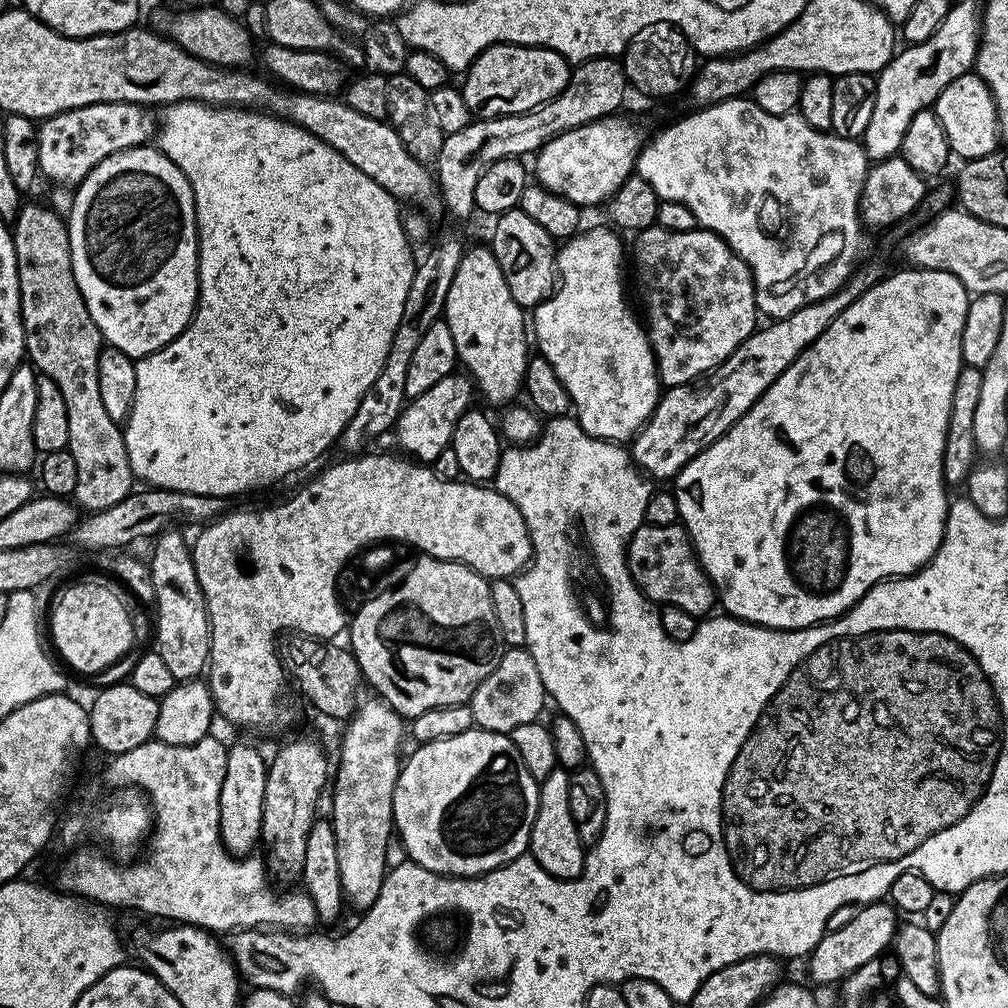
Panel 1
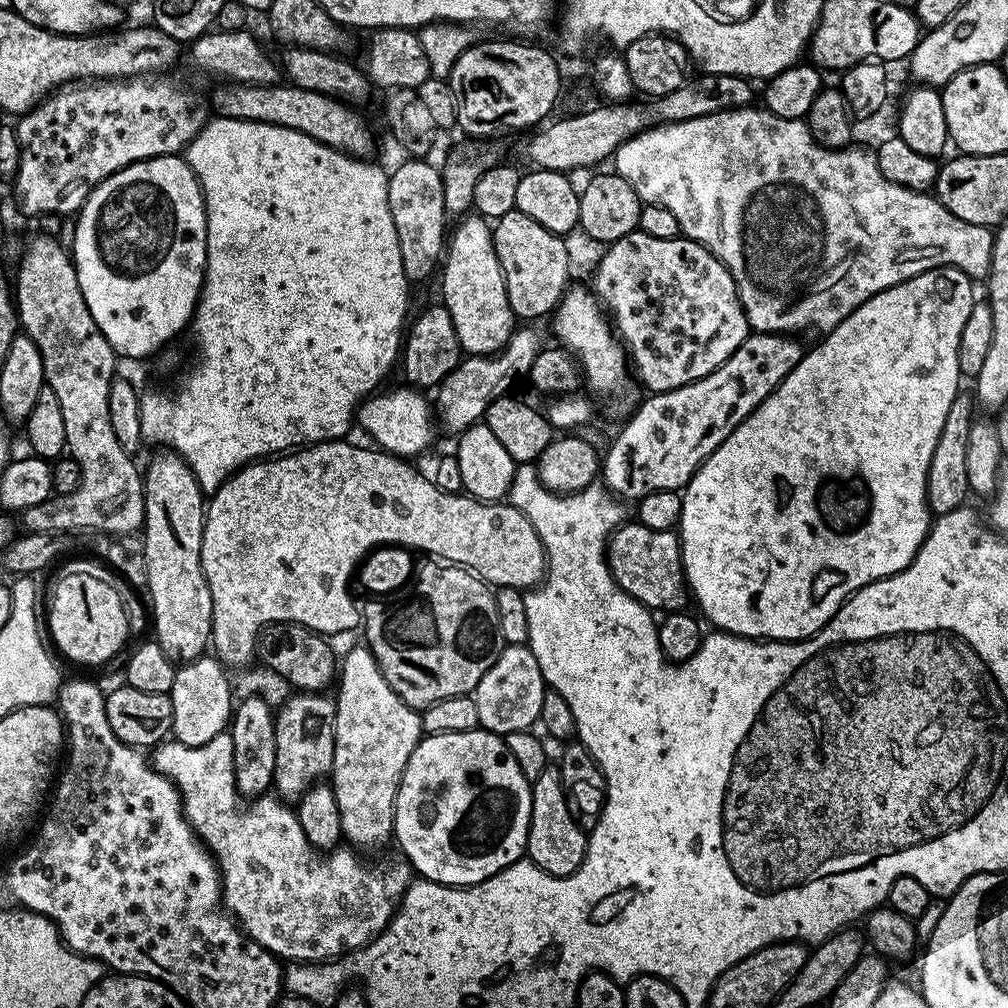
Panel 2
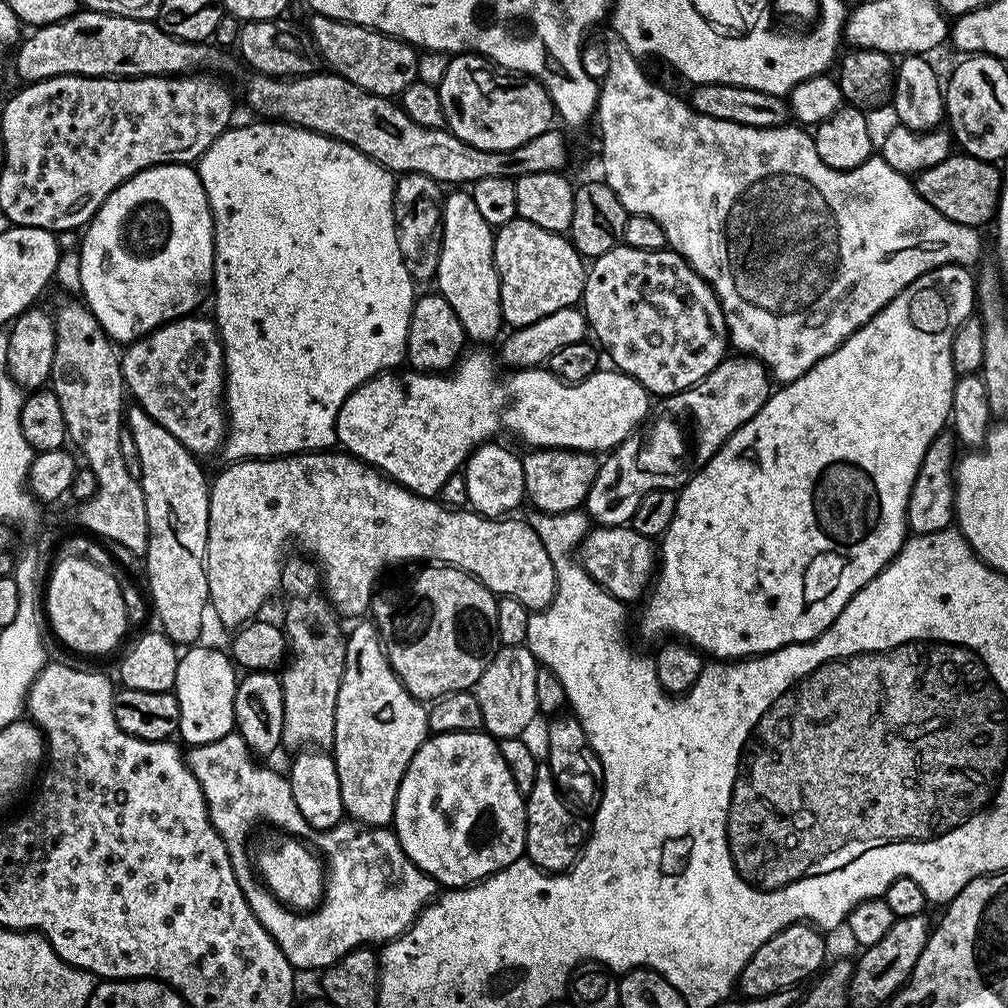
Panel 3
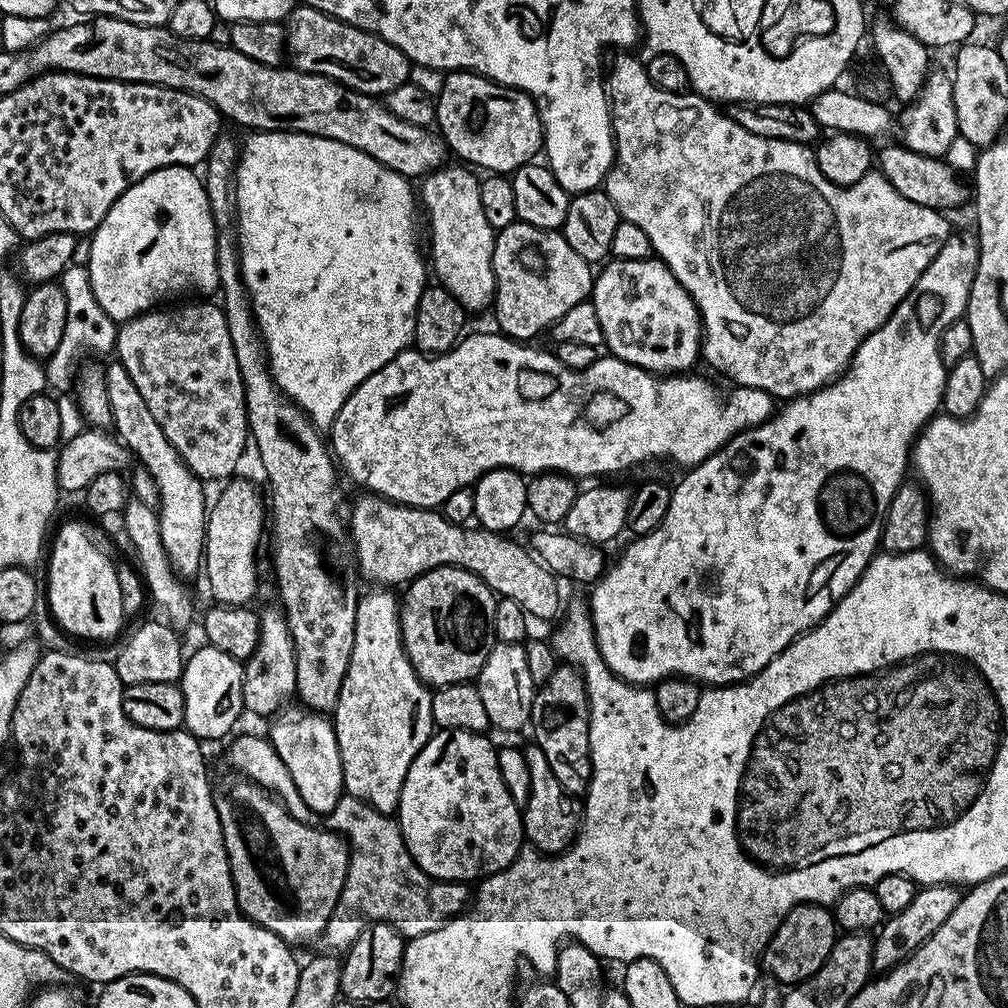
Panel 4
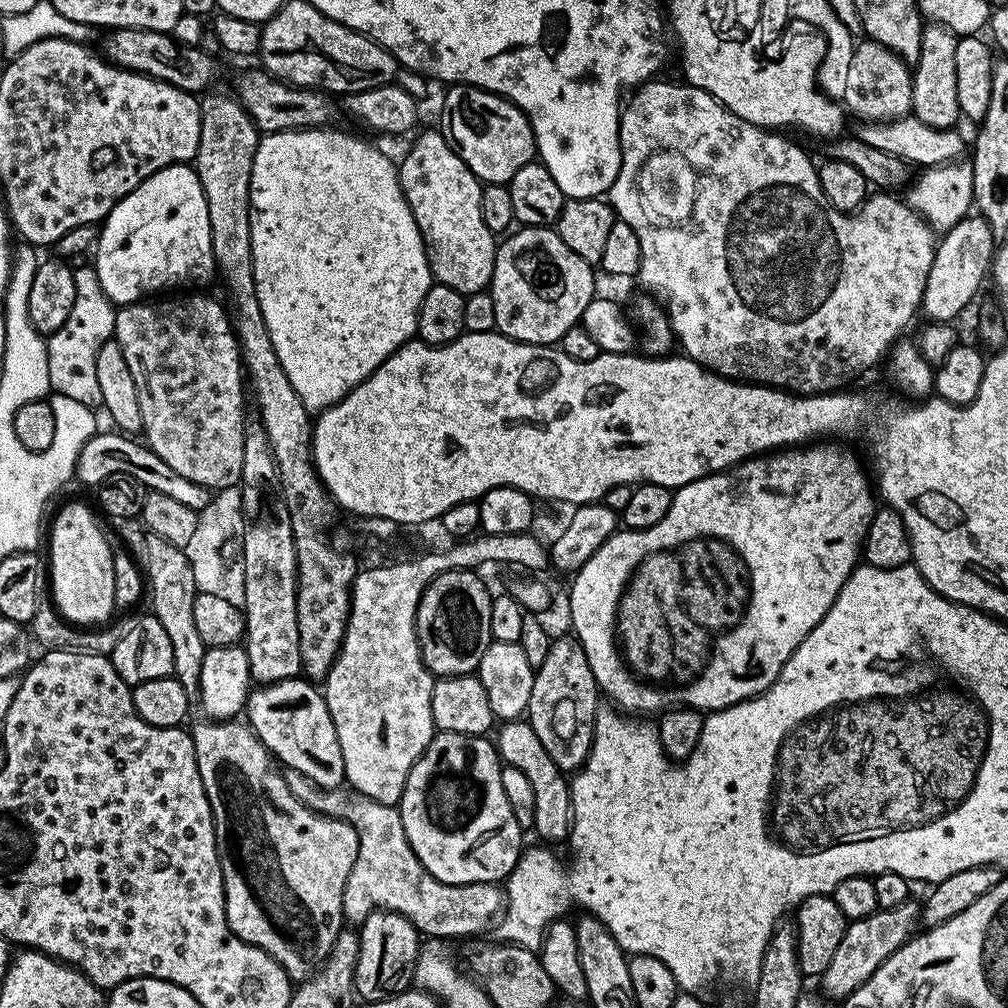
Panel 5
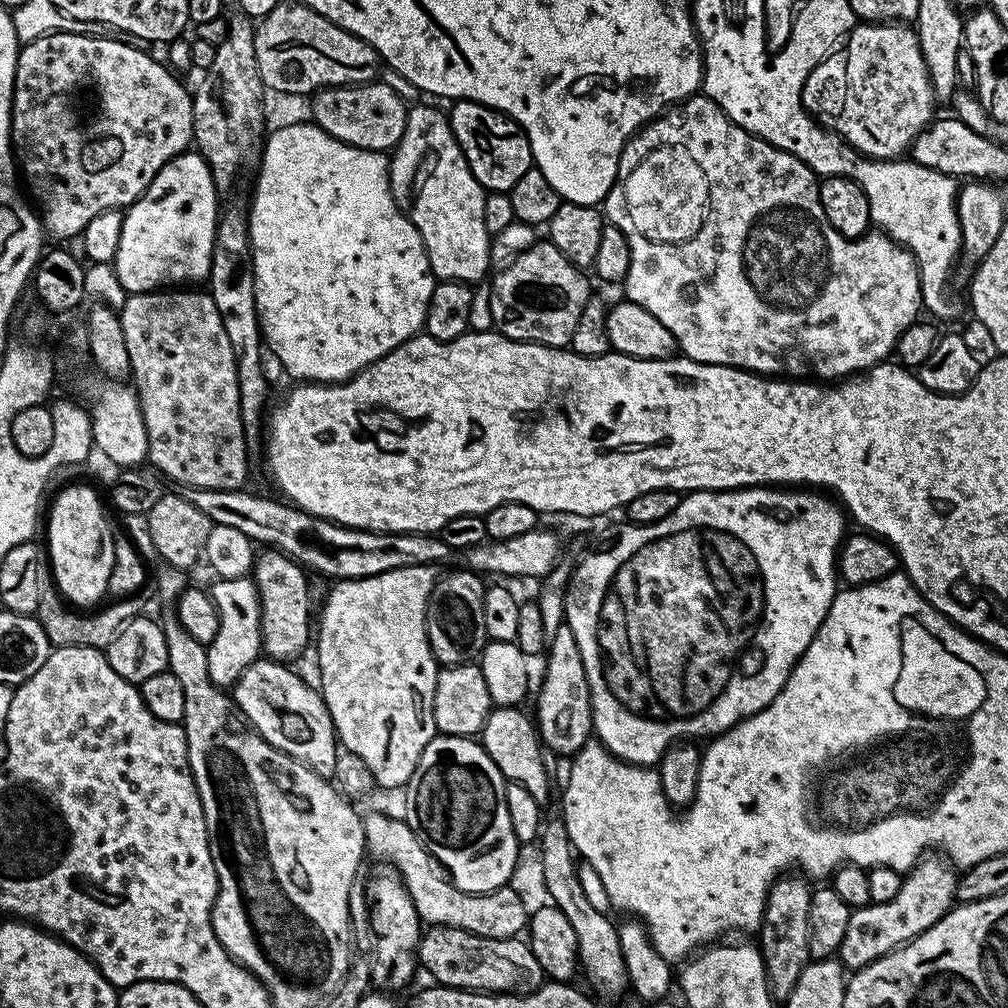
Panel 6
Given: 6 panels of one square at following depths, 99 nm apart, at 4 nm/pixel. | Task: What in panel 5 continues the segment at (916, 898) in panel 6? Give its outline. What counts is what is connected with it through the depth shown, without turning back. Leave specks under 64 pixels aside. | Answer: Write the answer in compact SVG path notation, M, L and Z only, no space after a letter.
M910 898L897 908L882 908L866 918L851 921L846 934L842 934L842 942L838 942L838 950L834 950L834 958L830 958L830 966L826 966L824 971L823 995L832 1002L847 1000L850 994L854 994L854 990L858 990L872 977L882 962L886 962L886 958L893 956L903 944L908 943L914 932L912 927L918 924L921 916L921 905L917 901L915 904L915 899Z

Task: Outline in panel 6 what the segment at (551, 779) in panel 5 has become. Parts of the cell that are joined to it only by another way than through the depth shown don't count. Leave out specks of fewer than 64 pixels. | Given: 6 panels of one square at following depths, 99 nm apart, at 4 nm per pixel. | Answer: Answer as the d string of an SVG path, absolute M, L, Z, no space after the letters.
M496 706L486 718L484 728L480 731L478 740L484 745L486 754L498 766L508 784L521 784L530 790L534 802L542 806L547 805L549 796L554 792L554 787L548 781L548 768L544 765L545 749L533 717L528 716L516 706Z

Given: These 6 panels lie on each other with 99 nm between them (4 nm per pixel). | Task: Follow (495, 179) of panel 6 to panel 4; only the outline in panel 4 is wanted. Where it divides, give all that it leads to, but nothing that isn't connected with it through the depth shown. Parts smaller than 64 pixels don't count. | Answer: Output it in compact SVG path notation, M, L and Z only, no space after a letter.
M449 72L435 101L435 127L461 161L477 169L485 168L488 174L511 174L537 159L544 143L544 127L528 93L495 84L477 72Z

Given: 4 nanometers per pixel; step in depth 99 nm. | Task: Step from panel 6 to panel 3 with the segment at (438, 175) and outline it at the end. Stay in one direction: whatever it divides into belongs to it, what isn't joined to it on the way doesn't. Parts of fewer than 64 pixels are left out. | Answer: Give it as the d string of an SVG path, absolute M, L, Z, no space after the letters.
M471 191L449 192L452 193L449 196L447 193L442 200L441 258L434 284L440 287L437 288L439 295L454 306L454 314L458 314L458 322L462 322L462 330L469 341L492 340L496 335L501 335L500 328L504 324L500 305L500 275L496 273L492 249L494 228L486 222L486 218L482 218L478 206L474 206Z

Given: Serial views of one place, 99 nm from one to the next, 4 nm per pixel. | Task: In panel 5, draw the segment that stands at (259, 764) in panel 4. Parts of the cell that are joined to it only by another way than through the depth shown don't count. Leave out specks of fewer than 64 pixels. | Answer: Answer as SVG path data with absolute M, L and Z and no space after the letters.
M293 768L283 769L286 784L290 786L290 794L298 798L310 810L314 810L323 816L329 816L335 820L346 822L354 826L354 834L358 834L360 845L358 846L358 858L352 867L350 878L346 878L346 890L344 891L344 918L349 925L359 926L372 912L386 911L402 914L415 926L417 932L424 938L439 938L441 941L456 940L459 936L476 936L497 923L502 909L506 904L506 896L499 883L487 884L486 882L474 882L473 884L447 884L434 874L430 874L422 866L418 854L410 846L406 838L406 830L402 826L399 807L374 802L366 794L347 786L338 788L320 788L306 774L298 774Z

